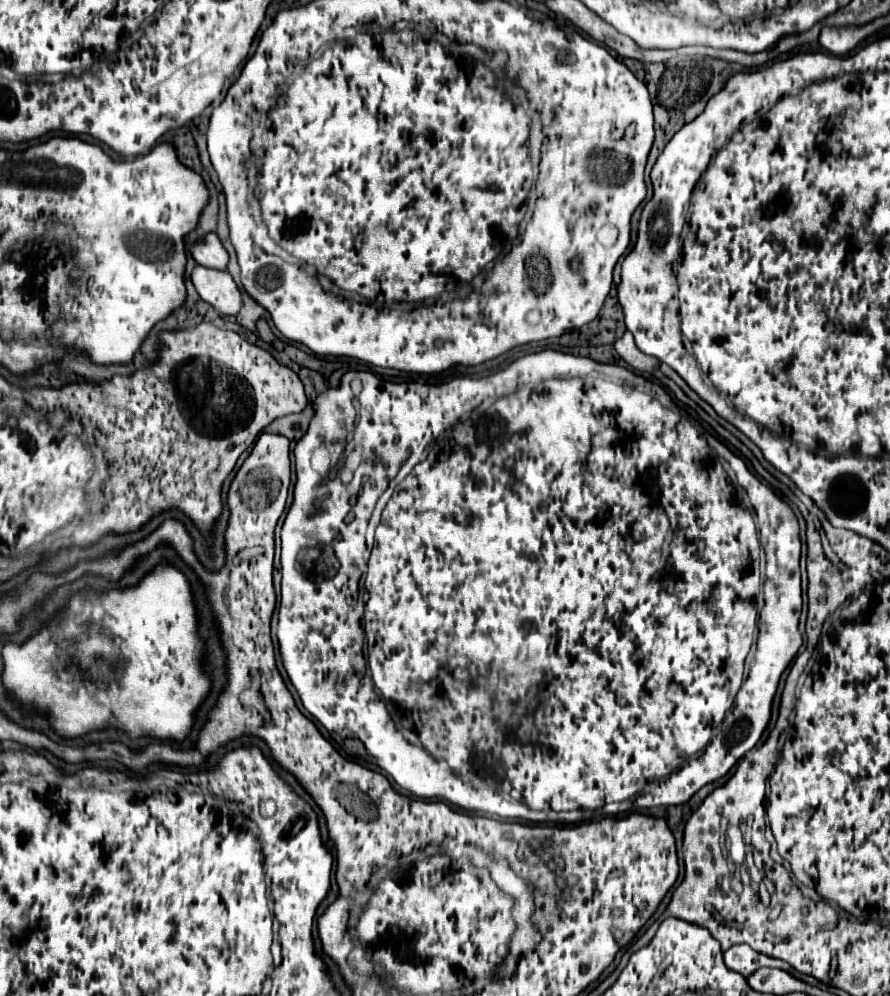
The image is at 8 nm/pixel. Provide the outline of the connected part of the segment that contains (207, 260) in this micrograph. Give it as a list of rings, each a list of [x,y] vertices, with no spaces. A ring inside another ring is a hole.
[[[208,233],[204,237],[204,241],[196,243],[190,251],[192,251],[192,257],[196,259],[196,263],[200,263],[204,267],[220,269],[220,271],[226,271],[226,267],[228,267],[228,259],[230,259],[228,251],[224,249],[224,245],[220,243],[216,233]]]

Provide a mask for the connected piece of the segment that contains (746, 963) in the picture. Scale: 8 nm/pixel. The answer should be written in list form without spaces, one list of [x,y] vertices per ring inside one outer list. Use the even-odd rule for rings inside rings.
[[[740,943],[740,945],[732,945],[726,953],[724,953],[724,963],[730,971],[742,973],[744,977],[748,977],[750,973],[754,973],[760,967],[780,967],[784,971],[794,973],[796,969],[790,967],[790,963],[782,961],[782,959],[772,959],[768,955],[762,955],[758,951],[754,951],[750,945]]]

